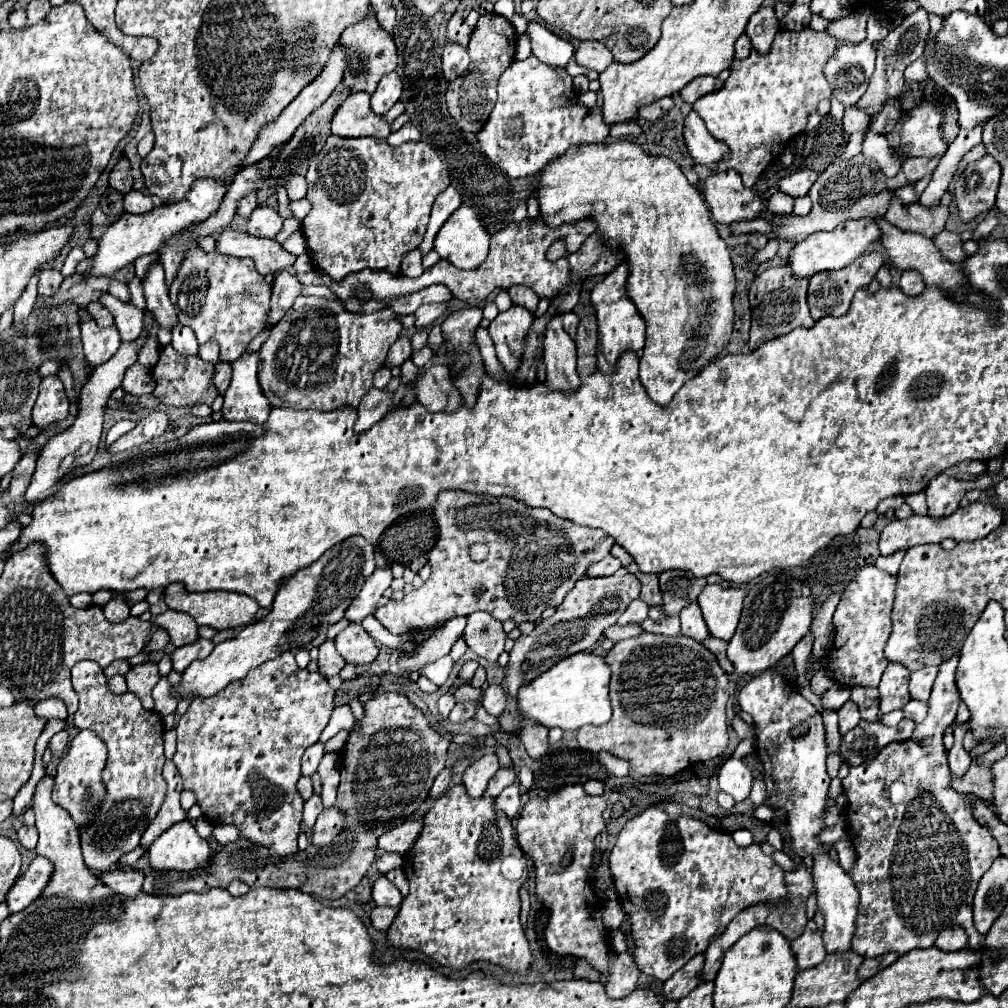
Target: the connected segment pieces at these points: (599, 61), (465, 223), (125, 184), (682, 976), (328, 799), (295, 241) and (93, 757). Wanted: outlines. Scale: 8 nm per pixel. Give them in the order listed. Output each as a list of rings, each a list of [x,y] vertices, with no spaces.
[[[582,41],[574,53],[578,65],[602,73],[610,63],[614,63],[612,53],[600,41]]]
[[[462,205],[438,231],[436,253],[458,269],[476,269],[488,255],[488,231],[472,207]]]
[[[116,163],[116,167],[110,171],[110,179],[108,179],[110,187],[116,189],[118,193],[126,195],[132,189],[132,173],[130,173],[130,163]]]
[[[696,955],[692,961],[688,961],[688,965],[684,965],[684,969],[680,969],[680,973],[674,973],[668,981],[664,981],[662,995],[674,1001],[686,997],[700,983],[698,973],[702,965],[704,965],[704,955]]]
[[[326,753],[320,761],[318,775],[322,777],[322,805],[332,807],[336,801],[336,787],[338,787],[338,755]]]
[[[300,231],[292,233],[292,235],[282,243],[282,247],[284,247],[288,253],[296,255],[296,257],[302,255],[302,253],[306,253],[306,241],[304,241],[304,237],[302,237]]]
[[[80,731],[72,739],[72,743],[70,743],[68,751],[64,753],[64,757],[60,759],[58,773],[56,773],[56,779],[54,779],[52,801],[56,805],[60,805],[62,809],[66,809],[80,829],[88,827],[88,823],[94,819],[96,809],[104,801],[102,769],[106,765],[106,753],[108,753],[106,745],[104,745],[104,741],[96,733],[92,733],[92,731]]]

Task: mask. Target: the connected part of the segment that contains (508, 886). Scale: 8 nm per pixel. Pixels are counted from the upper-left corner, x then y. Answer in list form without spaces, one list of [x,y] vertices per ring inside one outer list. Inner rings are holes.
[[[464,785],[450,787],[424,815],[424,829],[418,841],[404,855],[402,871],[410,881],[410,895],[402,901],[400,913],[388,929],[386,941],[390,947],[422,951],[426,957],[454,971],[476,961],[488,961],[510,973],[528,975],[534,955],[520,925],[518,895],[528,877],[528,859],[514,839],[510,819],[496,811],[494,799],[472,799],[466,795]]]

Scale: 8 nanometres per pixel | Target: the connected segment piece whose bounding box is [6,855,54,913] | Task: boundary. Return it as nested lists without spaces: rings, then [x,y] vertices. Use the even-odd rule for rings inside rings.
[[[38,855],[28,865],[28,869],[18,877],[16,885],[8,891],[8,897],[6,897],[8,911],[10,913],[18,913],[24,907],[28,907],[34,899],[38,899],[38,895],[42,893],[42,889],[50,881],[52,869],[54,869],[54,865],[46,857]]]

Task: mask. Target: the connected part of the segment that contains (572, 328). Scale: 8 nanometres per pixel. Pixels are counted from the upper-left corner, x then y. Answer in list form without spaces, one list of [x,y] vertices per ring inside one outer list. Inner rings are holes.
[[[564,313],[564,315],[562,315],[562,325],[564,325],[566,333],[568,333],[572,339],[576,337],[578,323],[580,323],[580,319],[578,319],[578,315],[576,315],[576,313]]]

